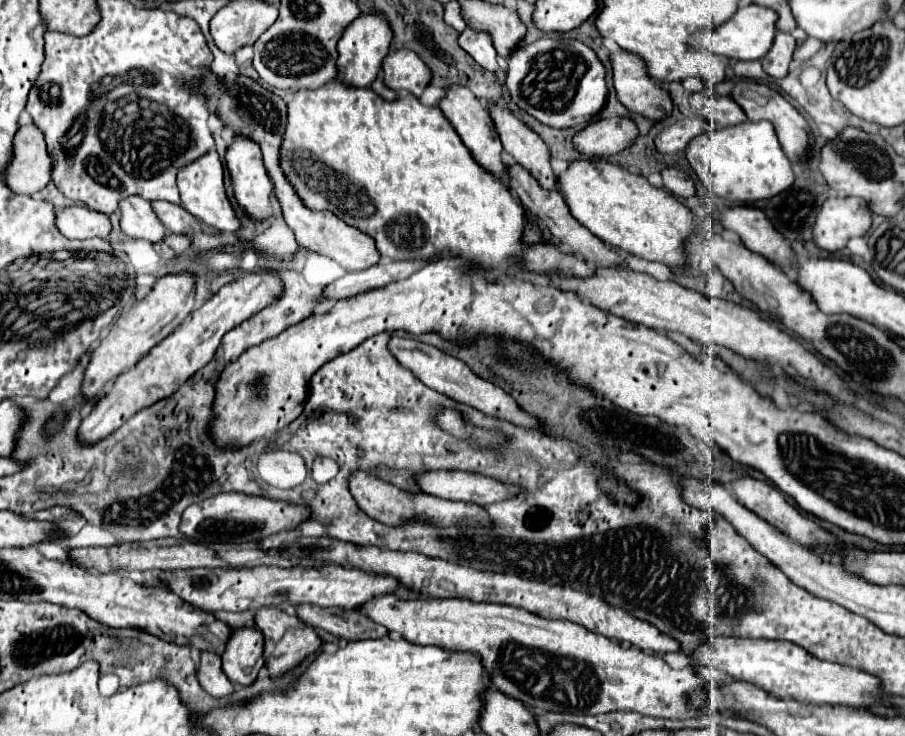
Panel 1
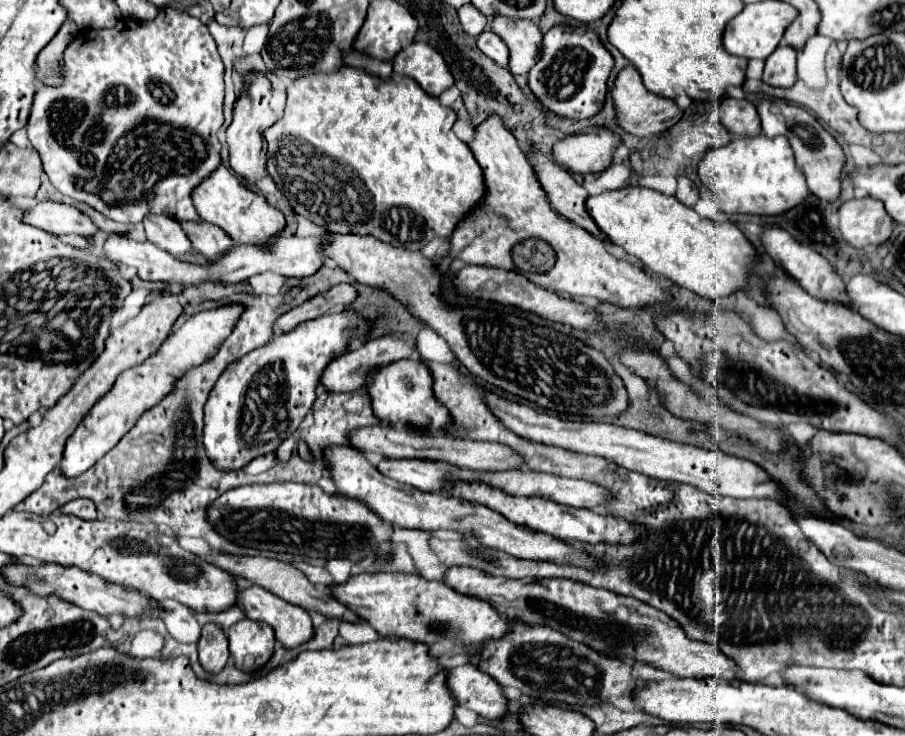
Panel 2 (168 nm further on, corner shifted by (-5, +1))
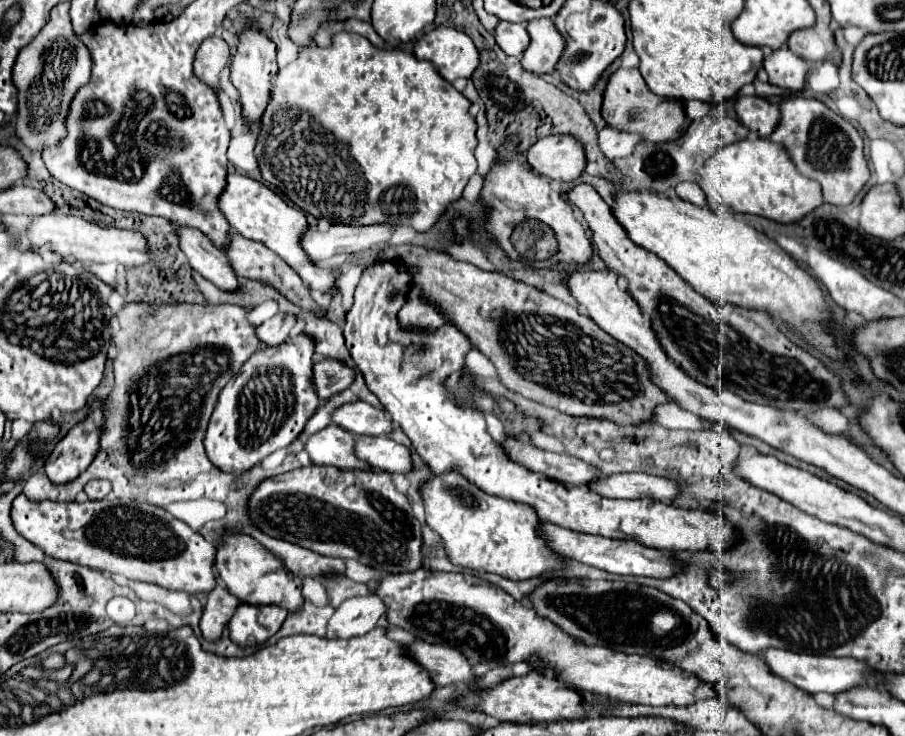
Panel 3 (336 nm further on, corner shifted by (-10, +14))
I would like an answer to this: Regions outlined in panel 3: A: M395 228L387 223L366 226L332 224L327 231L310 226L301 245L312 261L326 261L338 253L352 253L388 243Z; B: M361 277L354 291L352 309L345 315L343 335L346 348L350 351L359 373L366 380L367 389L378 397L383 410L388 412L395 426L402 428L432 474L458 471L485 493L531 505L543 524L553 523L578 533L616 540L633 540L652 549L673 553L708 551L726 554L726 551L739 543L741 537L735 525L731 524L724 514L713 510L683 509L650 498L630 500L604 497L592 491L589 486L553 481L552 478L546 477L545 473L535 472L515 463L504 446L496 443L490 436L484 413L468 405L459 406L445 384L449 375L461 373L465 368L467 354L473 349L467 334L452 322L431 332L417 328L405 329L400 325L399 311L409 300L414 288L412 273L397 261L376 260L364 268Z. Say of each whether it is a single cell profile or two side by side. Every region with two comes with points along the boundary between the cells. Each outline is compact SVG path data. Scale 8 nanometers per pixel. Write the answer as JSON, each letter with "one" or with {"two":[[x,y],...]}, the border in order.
{"A":"one","B":"one"}

